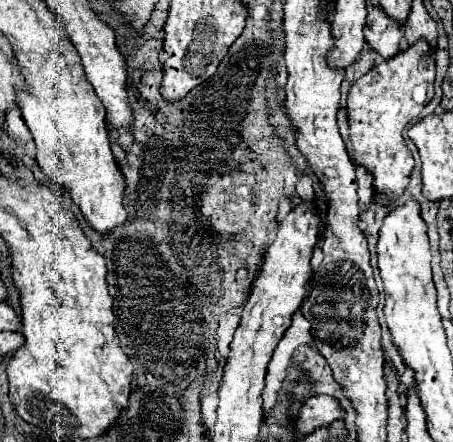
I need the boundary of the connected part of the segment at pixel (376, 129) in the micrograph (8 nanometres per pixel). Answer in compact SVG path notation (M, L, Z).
M416 41L404 53L372 67L360 77L348 93L348 131L352 141L352 161L372 173L374 197L378 203L394 203L408 187L414 159L402 137L404 127L414 121L426 103L434 97L436 63L434 53L426 41Z

